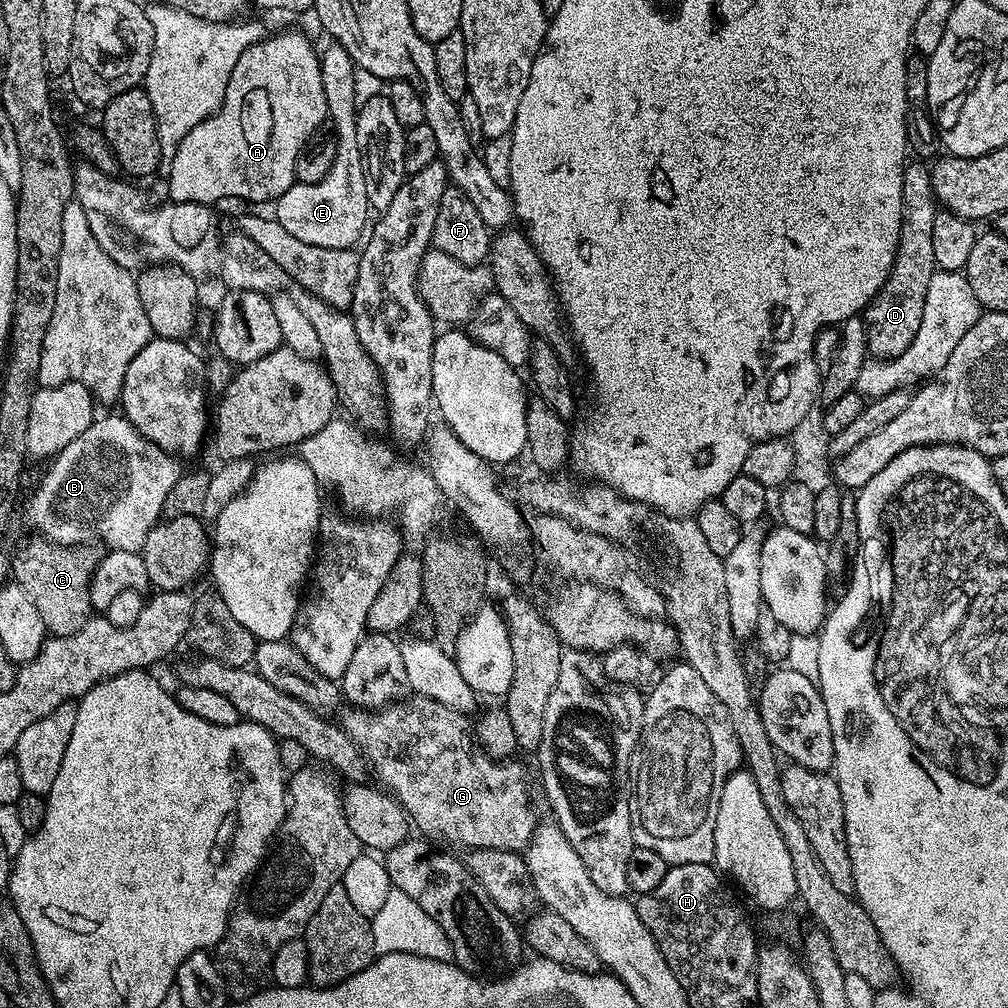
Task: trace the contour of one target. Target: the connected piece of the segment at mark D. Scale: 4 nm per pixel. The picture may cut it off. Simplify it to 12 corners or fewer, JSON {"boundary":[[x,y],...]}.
{"boundary":[[905,163],[898,250],[864,307],[868,356],[914,342],[934,262],[927,163]]}

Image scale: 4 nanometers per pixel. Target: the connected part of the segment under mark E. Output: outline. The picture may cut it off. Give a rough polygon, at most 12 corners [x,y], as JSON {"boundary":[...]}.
{"boundary":[[319,53],[336,141],[330,170],[275,200],[298,242],[338,250],[370,224],[358,146],[357,67]]}

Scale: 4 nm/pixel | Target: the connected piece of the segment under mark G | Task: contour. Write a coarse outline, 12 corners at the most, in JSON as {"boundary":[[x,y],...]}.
{"boundary":[[415,694],[342,719],[421,837],[523,853],[516,758]]}

